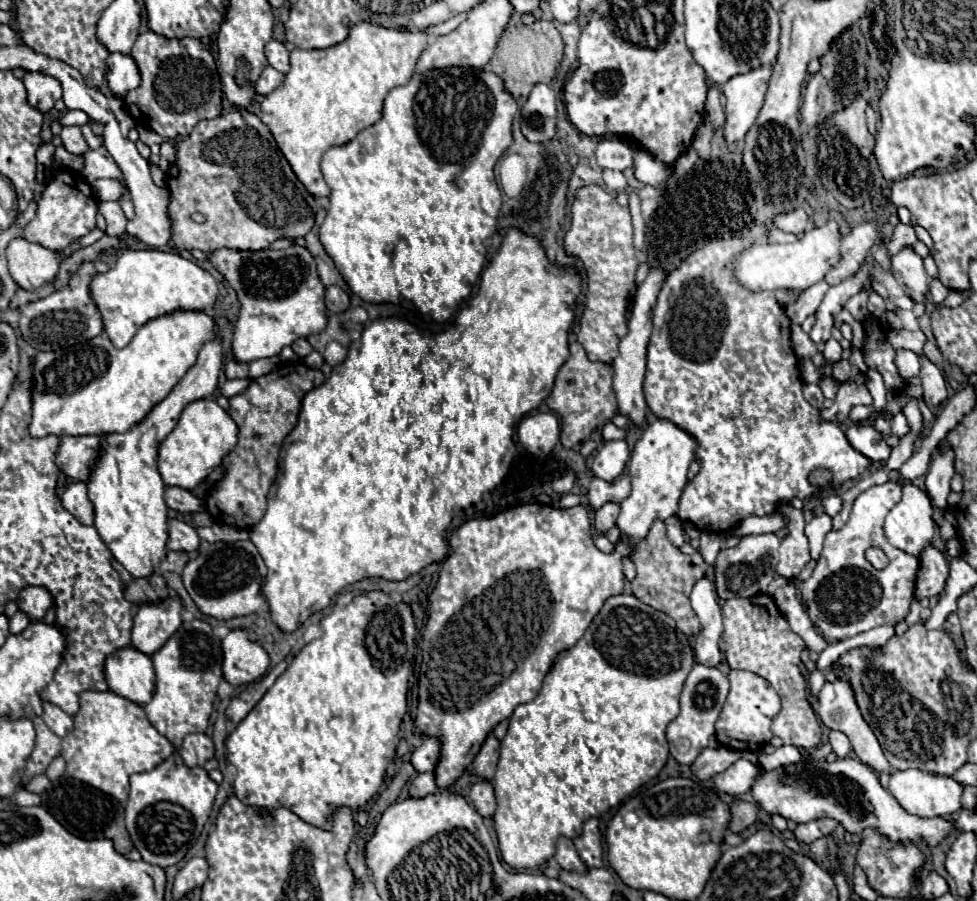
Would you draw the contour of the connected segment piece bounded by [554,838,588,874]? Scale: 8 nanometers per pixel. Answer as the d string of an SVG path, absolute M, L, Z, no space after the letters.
M560 838L554 858L560 864L560 868L564 868L568 872L578 872L578 874L586 874L588 872L586 864L580 860L580 856L578 856L578 852L574 848L574 842L570 838Z

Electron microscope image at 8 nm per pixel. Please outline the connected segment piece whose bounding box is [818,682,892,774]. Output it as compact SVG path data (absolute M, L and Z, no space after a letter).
M836 682L836 684L824 684L822 692L820 692L820 704L818 704L818 716L822 720L822 724L830 730L840 730L844 732L850 742L852 742L852 748L856 752L856 756L860 758L860 762L864 762L866 766L870 766L874 772L882 774L882 772L888 772L892 774L892 768L888 766L888 760L886 756L882 754L882 748L876 740L876 736L872 734L870 726L864 722L860 710L856 710L856 700L852 698L852 690L848 690L848 684L846 682Z

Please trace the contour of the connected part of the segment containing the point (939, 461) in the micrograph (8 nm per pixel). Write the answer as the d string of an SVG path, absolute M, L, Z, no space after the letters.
M936 450L926 474L926 492L932 504L940 510L946 510L946 500L950 494L950 480L954 476L952 450Z

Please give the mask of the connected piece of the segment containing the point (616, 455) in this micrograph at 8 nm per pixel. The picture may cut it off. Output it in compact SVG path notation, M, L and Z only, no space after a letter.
M624 440L606 442L592 462L592 474L596 478L612 482L624 472L624 466L628 460L630 460L630 450Z

